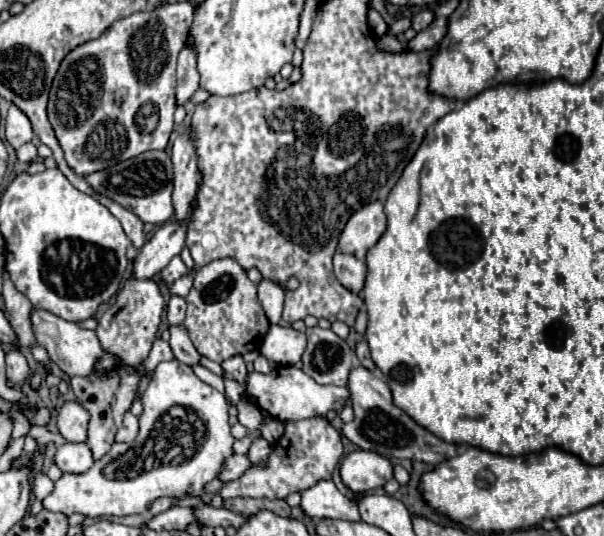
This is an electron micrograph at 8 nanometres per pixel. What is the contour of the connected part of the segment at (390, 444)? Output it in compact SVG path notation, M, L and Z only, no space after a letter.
M354 365L348 377L348 391L356 417L354 421L344 423L342 435L360 449L380 453L388 459L414 459L414 461L424 461L428 465L438 465L440 461L456 455L456 445L438 439L436 435L420 427L414 419L410 419L402 409L398 409L392 403L390 387L370 369L364 369L362 365Z

